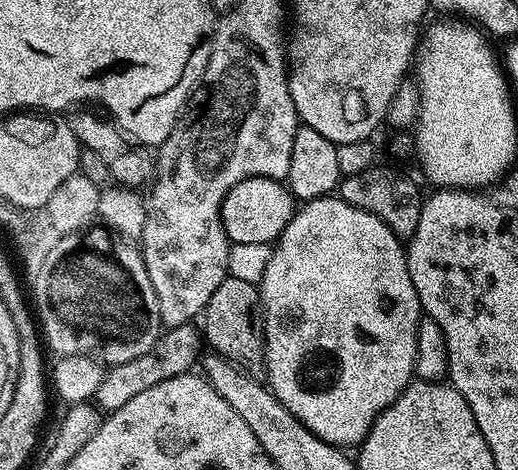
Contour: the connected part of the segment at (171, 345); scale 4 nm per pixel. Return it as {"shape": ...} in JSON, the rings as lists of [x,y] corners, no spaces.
{"shape":[[[193,322],[185,323],[179,327],[171,327],[159,335],[157,345],[148,353],[144,353],[132,361],[124,361],[124,365],[109,368],[102,376],[93,402],[102,413],[120,409],[120,405],[128,405],[128,401],[132,401],[132,397],[144,393],[144,389],[152,389],[152,385],[160,385],[160,381],[168,381],[172,377],[191,374],[199,366],[203,351],[203,336]]]}

